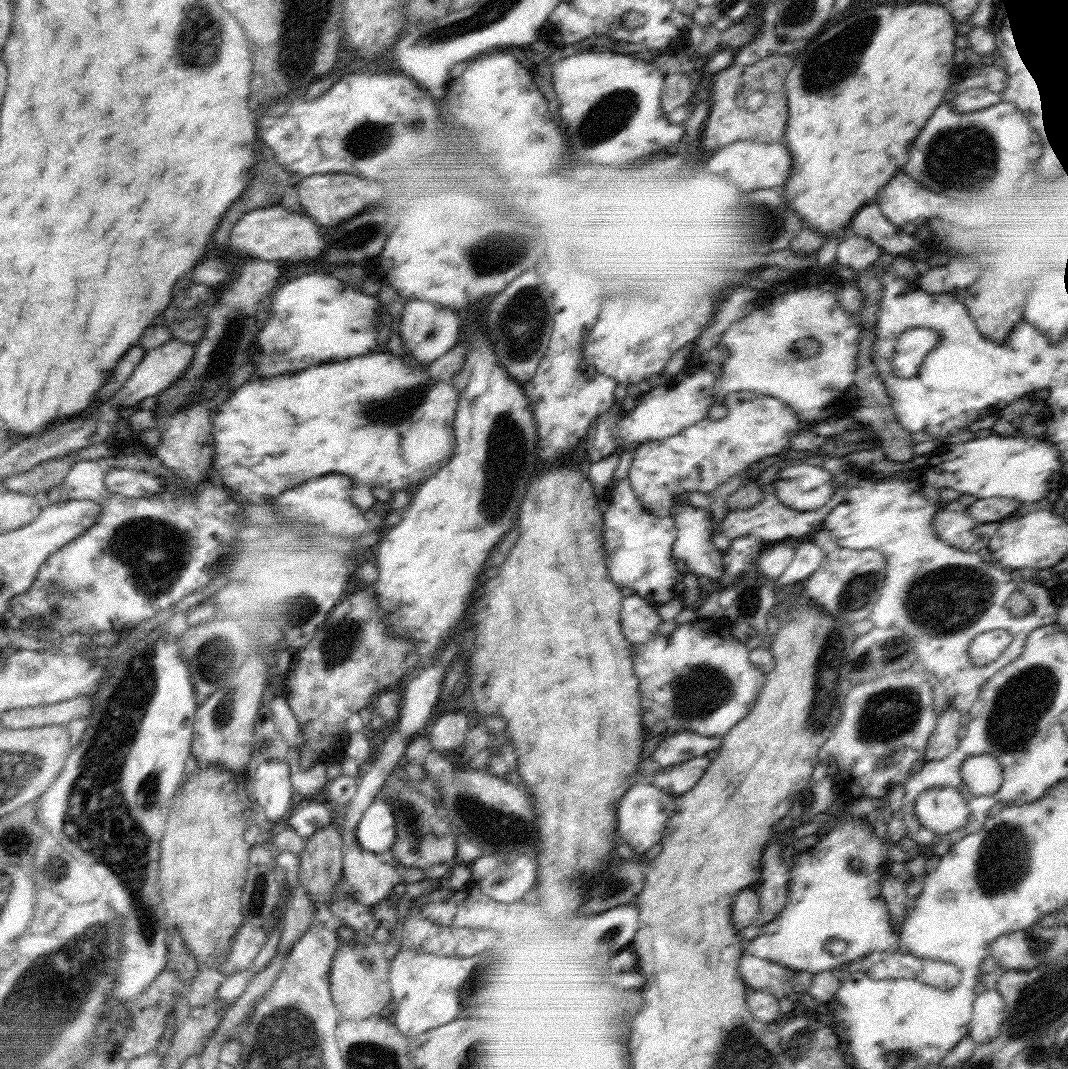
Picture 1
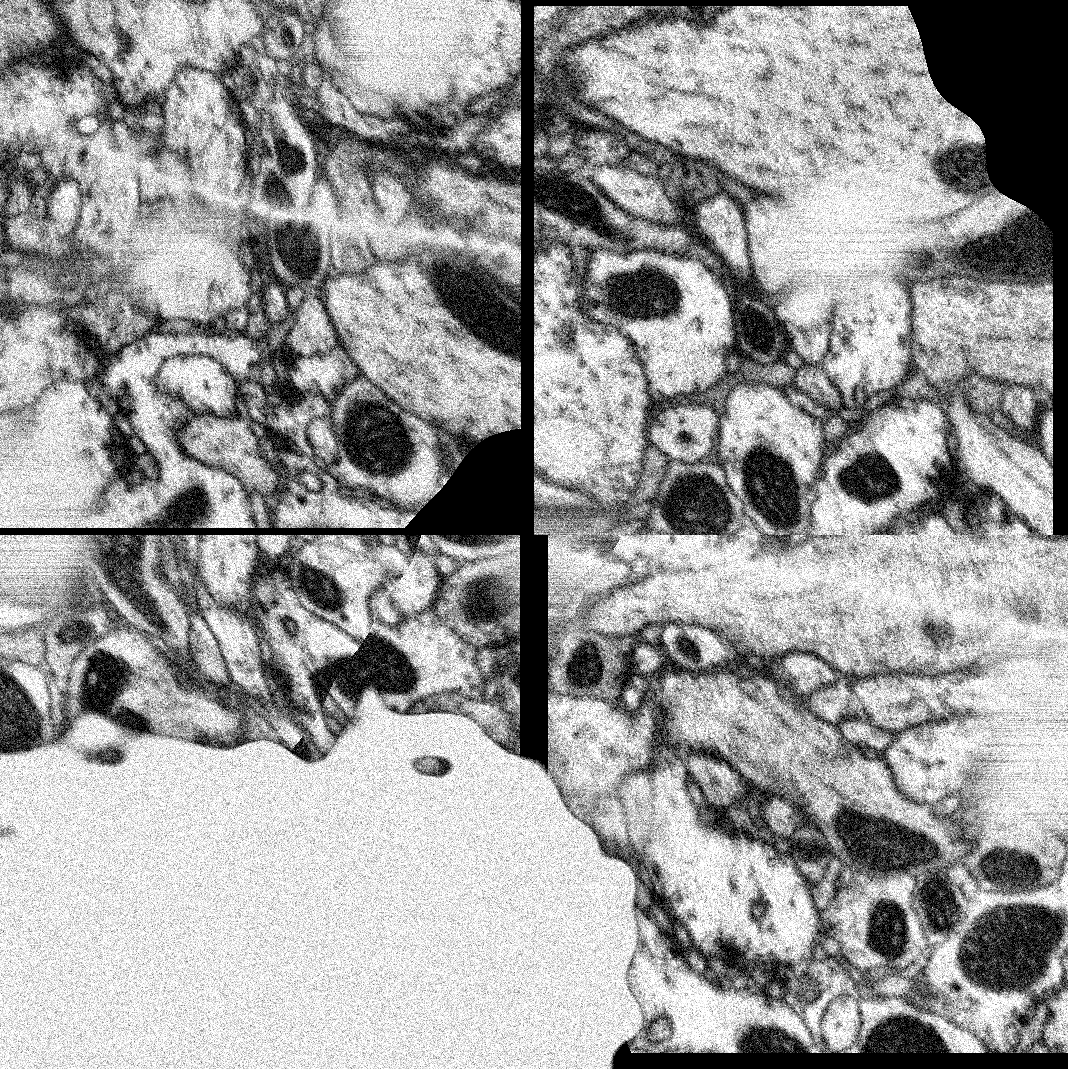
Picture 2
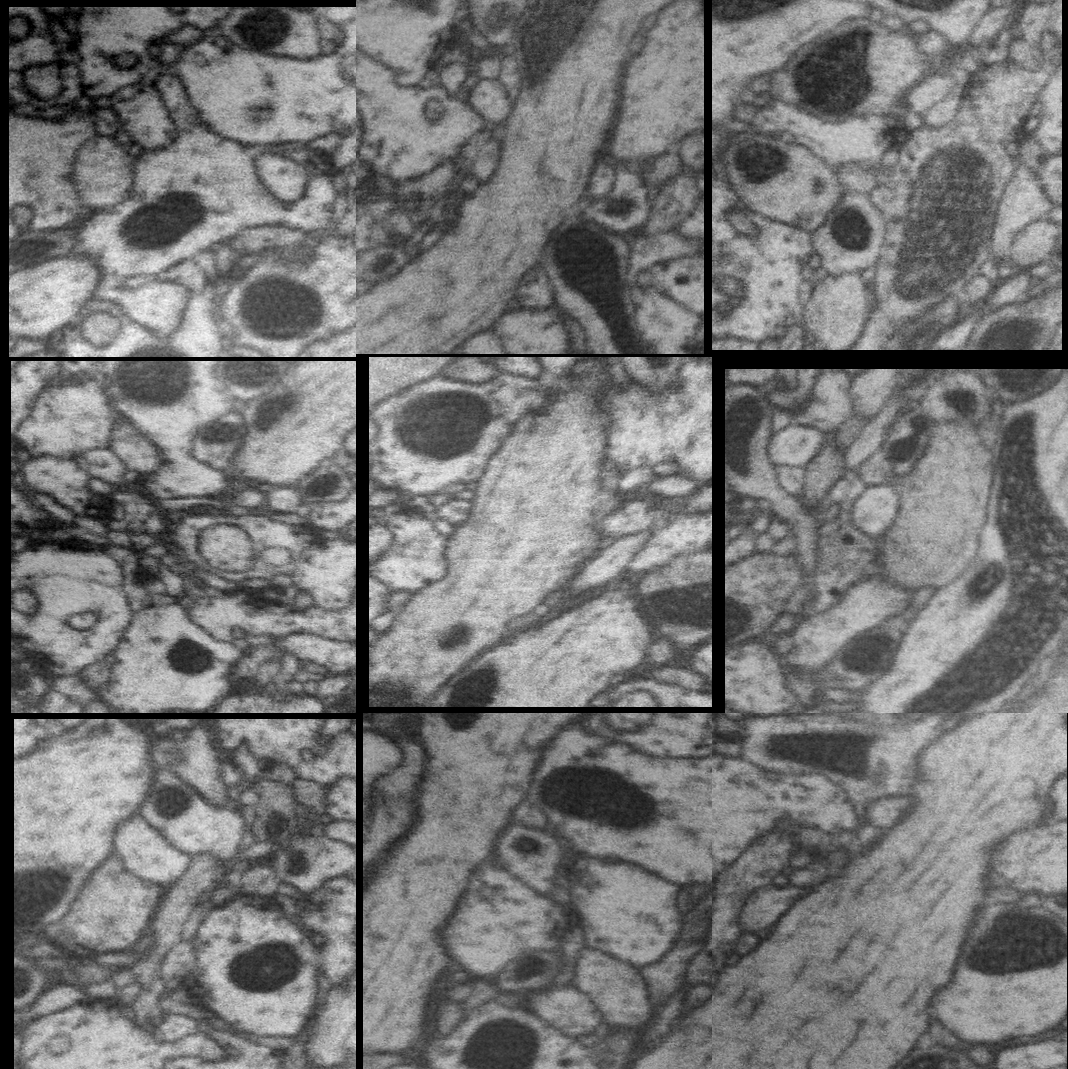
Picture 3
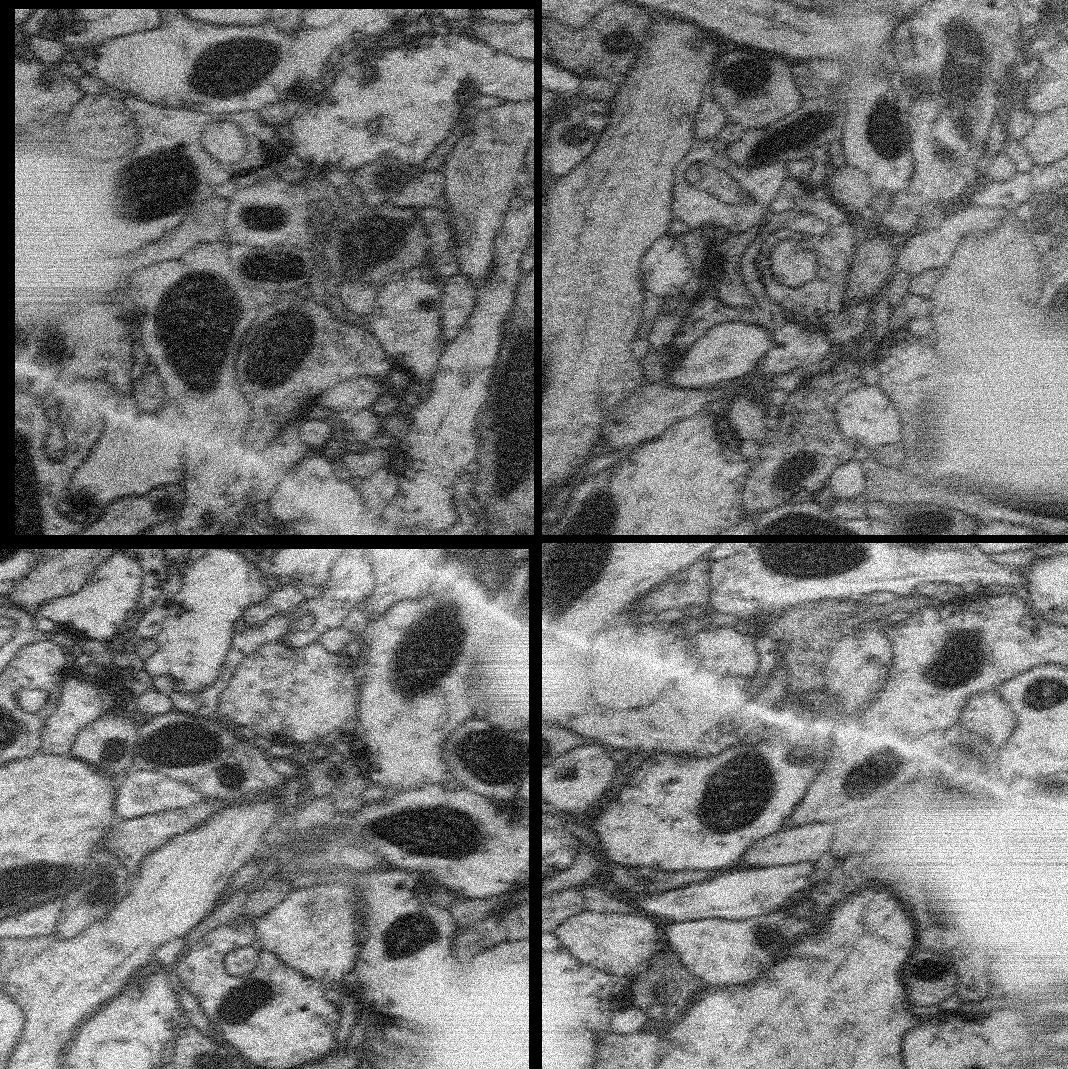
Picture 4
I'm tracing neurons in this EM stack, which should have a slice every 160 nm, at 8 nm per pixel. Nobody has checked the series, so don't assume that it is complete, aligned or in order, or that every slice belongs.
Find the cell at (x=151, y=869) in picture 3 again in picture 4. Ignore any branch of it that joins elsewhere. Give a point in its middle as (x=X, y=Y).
(x=144, y=792)

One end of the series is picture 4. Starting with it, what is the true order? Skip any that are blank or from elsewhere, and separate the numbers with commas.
4, 2, 1, 3

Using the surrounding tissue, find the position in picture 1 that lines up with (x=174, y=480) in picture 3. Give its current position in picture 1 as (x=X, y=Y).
(x=889, y=524)

